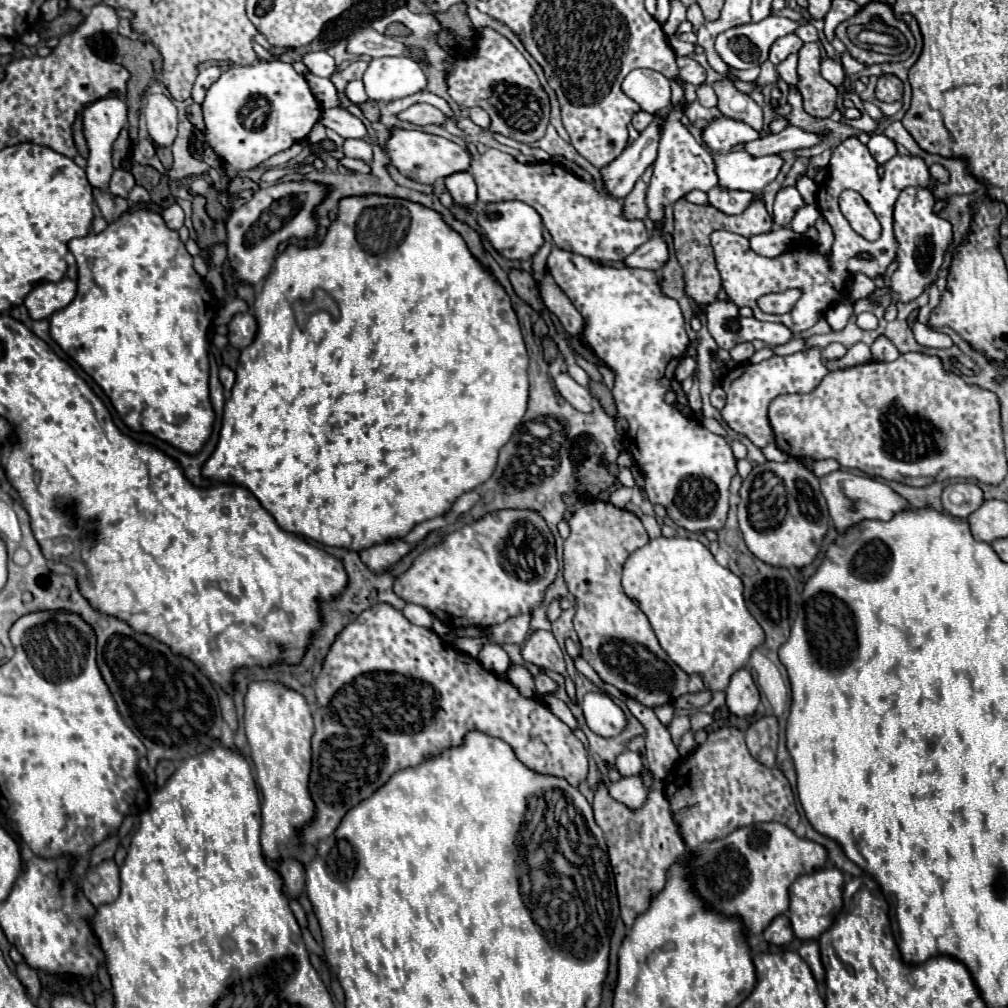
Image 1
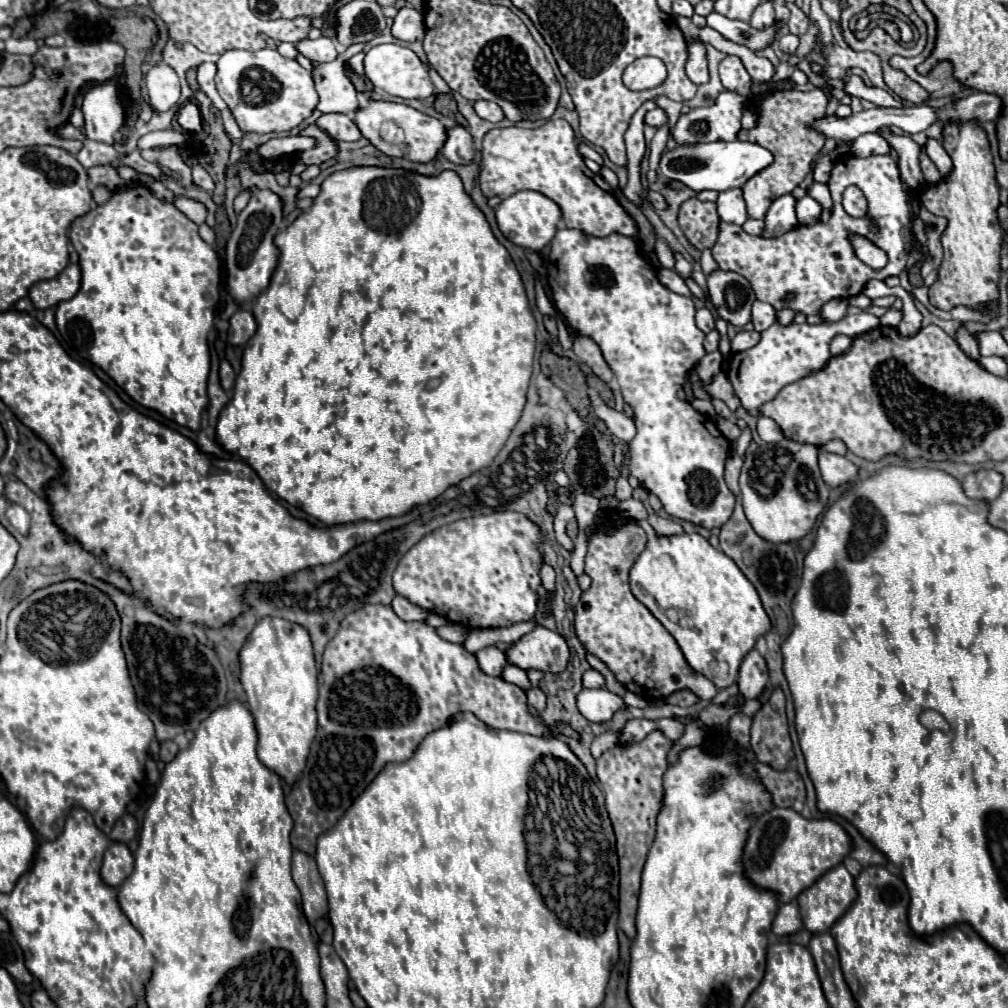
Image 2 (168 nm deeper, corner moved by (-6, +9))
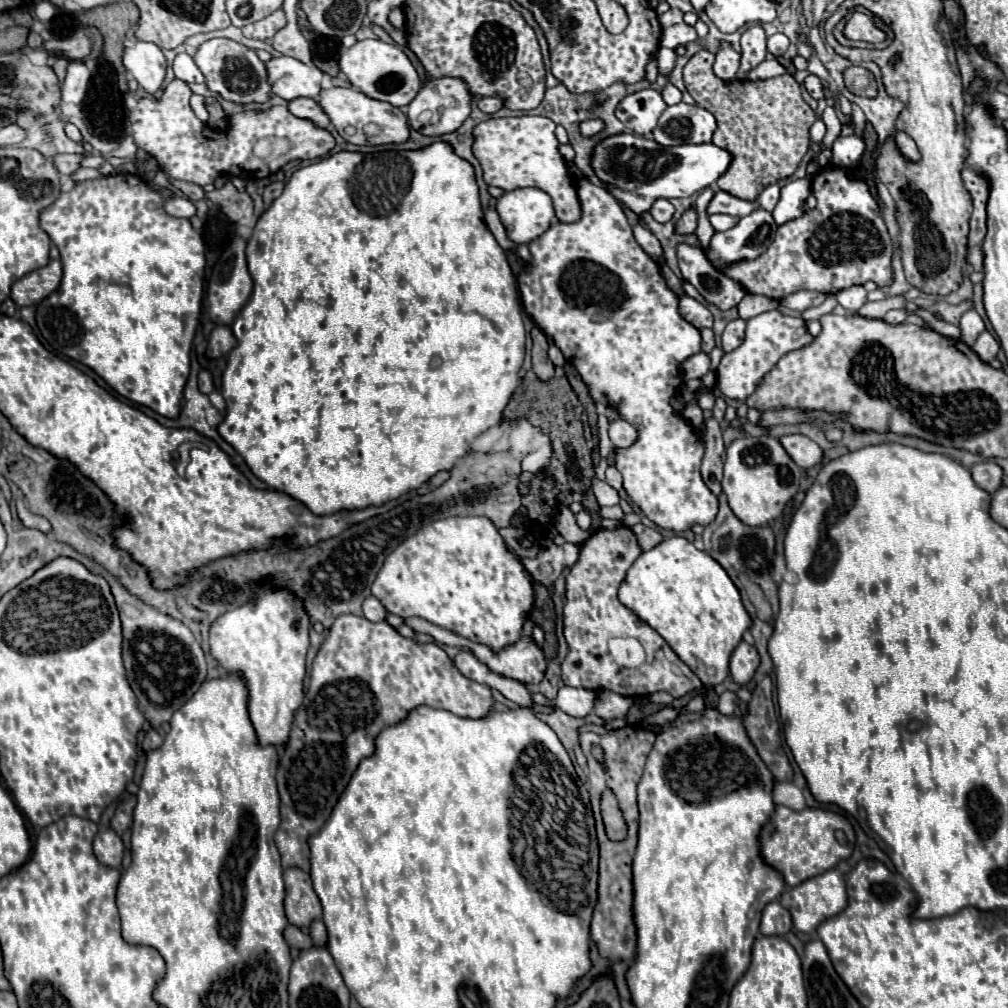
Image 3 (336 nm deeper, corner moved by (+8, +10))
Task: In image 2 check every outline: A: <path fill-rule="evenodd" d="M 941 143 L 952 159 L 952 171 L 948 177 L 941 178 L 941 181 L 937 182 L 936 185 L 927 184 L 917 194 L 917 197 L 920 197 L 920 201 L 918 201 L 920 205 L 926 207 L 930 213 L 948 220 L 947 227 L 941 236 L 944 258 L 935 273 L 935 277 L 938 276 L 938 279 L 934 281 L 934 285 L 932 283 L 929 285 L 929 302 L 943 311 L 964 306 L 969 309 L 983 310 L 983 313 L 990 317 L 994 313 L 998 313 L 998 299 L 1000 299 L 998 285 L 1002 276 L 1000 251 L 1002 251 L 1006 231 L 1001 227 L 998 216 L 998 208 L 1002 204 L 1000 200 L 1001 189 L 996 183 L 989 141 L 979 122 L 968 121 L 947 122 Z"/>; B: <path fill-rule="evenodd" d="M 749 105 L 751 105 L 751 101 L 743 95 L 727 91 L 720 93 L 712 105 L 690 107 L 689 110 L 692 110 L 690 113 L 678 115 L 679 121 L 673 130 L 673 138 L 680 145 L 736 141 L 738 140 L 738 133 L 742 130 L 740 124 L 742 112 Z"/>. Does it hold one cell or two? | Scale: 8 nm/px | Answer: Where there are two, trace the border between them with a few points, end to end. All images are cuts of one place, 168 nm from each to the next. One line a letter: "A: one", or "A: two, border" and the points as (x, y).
A: one
B: one

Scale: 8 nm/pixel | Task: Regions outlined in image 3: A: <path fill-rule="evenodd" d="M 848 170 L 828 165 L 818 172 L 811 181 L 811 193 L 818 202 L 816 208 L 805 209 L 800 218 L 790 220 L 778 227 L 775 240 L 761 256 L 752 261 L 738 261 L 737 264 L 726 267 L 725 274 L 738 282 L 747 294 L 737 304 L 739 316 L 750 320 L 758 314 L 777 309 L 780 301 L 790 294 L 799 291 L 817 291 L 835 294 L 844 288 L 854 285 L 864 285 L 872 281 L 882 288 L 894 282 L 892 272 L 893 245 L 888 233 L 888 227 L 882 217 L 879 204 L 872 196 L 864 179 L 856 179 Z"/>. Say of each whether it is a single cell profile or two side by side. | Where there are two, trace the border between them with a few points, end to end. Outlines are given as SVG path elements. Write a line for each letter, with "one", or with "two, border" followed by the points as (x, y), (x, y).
A: two, border (747, 293), (765, 295), (779, 302)

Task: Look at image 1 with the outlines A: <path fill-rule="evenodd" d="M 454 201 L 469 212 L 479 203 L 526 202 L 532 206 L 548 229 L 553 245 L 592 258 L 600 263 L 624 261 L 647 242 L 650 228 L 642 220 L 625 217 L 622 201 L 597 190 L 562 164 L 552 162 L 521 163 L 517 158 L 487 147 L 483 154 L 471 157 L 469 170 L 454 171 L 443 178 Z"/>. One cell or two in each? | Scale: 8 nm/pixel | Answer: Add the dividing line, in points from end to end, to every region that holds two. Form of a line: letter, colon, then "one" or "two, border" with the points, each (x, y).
A: two, border (470, 170), (476, 187), (476, 201), (478, 203)

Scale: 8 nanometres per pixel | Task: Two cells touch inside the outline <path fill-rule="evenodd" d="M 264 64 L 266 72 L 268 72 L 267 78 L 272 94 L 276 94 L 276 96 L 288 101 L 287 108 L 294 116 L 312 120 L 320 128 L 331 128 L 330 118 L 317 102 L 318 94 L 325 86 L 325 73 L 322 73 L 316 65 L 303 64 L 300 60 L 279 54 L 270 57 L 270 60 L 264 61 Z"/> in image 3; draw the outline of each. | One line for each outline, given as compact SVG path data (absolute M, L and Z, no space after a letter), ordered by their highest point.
M277 54L264 61L272 94L284 100L300 97L317 99L325 86L325 73L316 65L303 64L289 56Z
M300 97L294 100L289 100L287 103L288 110L290 110L294 116L312 120L312 122L320 128L331 128L330 118L328 118L328 115L322 110L317 99Z

